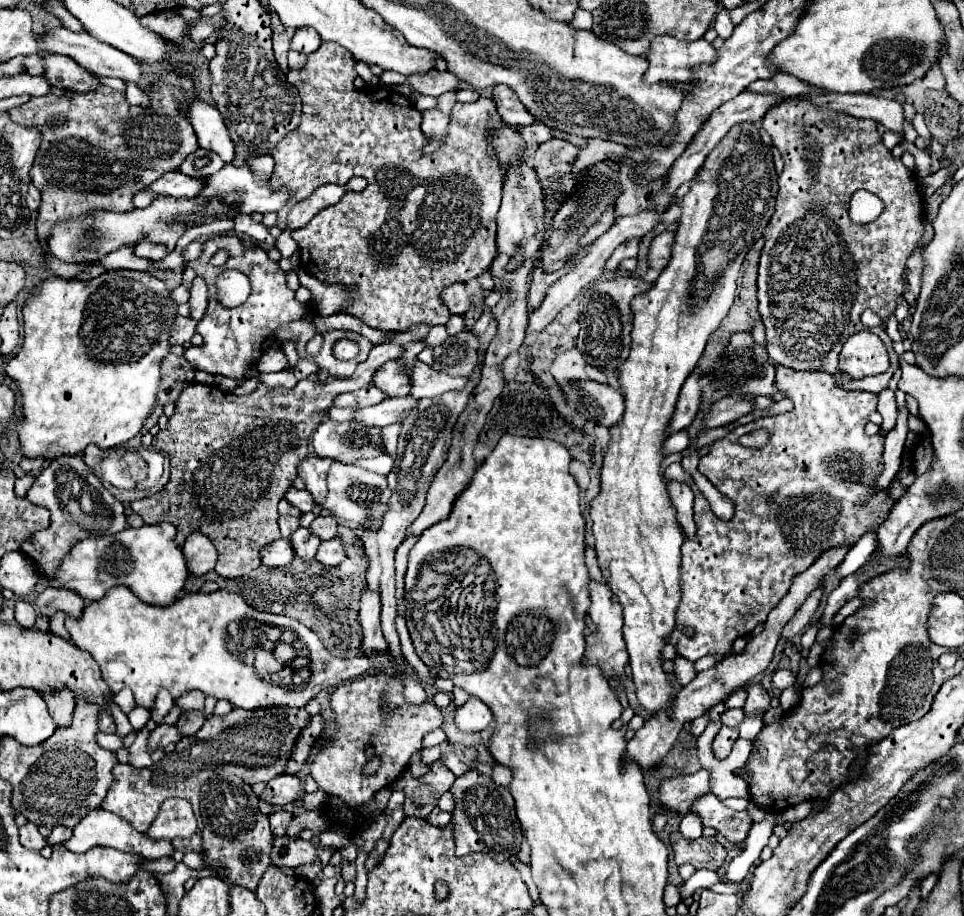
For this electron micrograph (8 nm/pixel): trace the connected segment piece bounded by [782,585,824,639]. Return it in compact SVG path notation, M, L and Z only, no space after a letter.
M820 585L820 587L816 587L810 595L808 595L808 599L804 601L804 605L796 611L796 615L786 623L786 627L782 629L782 637L794 637L796 633L800 633L802 629L806 629L810 623L812 623L812 619L814 619L814 613L816 613L816 609L818 609L818 605L820 605L820 599L822 599L822 593L824 593L824 587Z

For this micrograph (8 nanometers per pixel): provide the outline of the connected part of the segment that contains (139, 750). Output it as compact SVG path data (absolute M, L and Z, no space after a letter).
M142 727L138 737L136 737L136 741L130 745L130 765L132 767L150 767L152 765L150 753L146 749L148 737L150 737L150 729Z

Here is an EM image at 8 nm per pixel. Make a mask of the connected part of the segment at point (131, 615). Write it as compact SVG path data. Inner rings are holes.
M126 587L108 589L98 601L84 607L82 617L66 617L66 629L72 635L72 643L88 651L100 665L102 679L108 683L112 693L122 689L132 689L136 703L150 709L158 691L164 687L174 699L182 697L186 691L200 689L216 699L228 699L234 707L256 709L256 707L304 707L322 689L336 685L346 679L356 679L360 675L376 673L374 659L366 655L340 659L326 651L318 635L304 627L300 621L286 615L272 615L256 609L238 609L244 599L236 593L214 591L214 593L186 593L170 607L154 607L142 603ZM254 620L257 623L294 629L302 637L309 652L310 681L302 689L278 689L272 681L266 681L250 665L242 665L236 657L230 657L226 649L226 625L231 622Z

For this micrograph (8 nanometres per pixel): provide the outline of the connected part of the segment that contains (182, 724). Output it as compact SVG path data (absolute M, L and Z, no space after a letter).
M190 711L190 713L184 713L180 719L178 719L178 729L180 729L180 733L184 735L184 737L188 737L188 735L194 735L200 727L202 727L202 723L206 721L206 717L204 717L204 713L202 711Z

